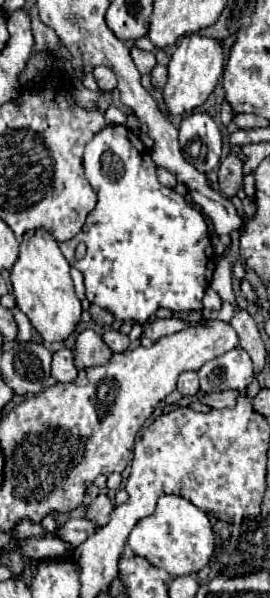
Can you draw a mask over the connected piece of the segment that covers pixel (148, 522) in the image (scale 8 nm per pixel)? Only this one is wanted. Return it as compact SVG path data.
M162 495L158 499L156 511L150 517L138 521L138 525L132 529L128 545L132 547L134 555L146 557L152 565L166 569L172 577L180 577L196 573L208 563L214 551L214 535L206 513L202 513L184 497Z

